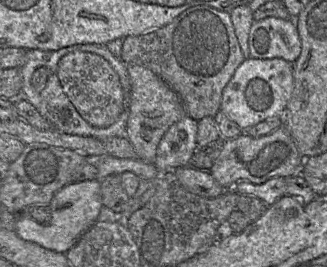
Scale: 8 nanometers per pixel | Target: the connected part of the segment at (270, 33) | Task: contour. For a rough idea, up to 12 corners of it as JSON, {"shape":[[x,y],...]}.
{"shape":[[293,18],[254,21],[249,56],[295,62],[301,42]]}

